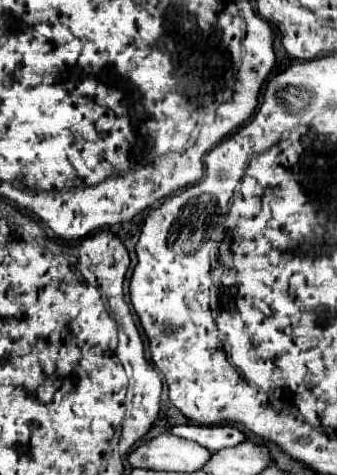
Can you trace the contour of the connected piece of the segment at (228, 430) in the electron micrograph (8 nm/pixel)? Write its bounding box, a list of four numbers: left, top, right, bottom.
[171,425,247,451]

